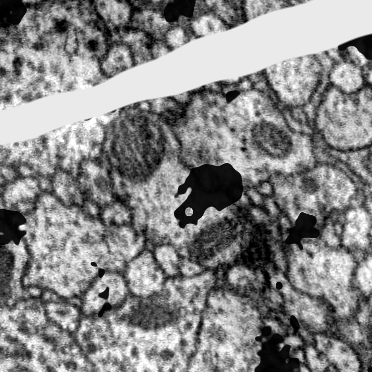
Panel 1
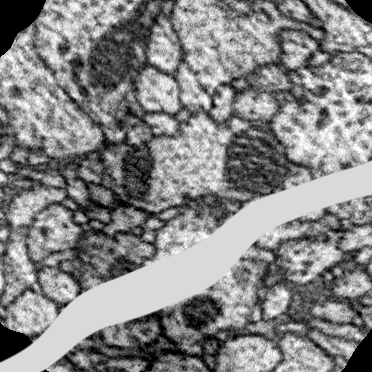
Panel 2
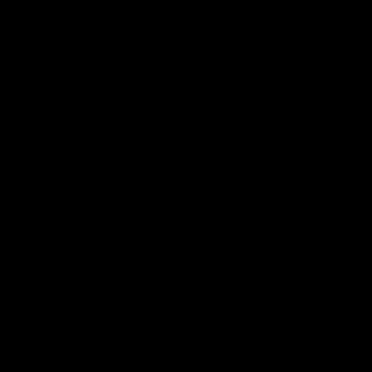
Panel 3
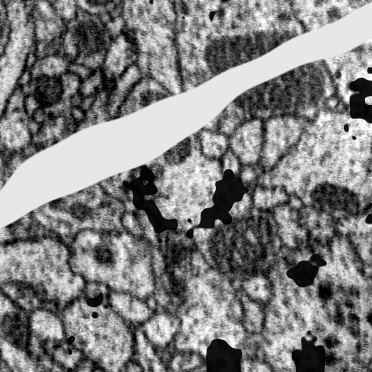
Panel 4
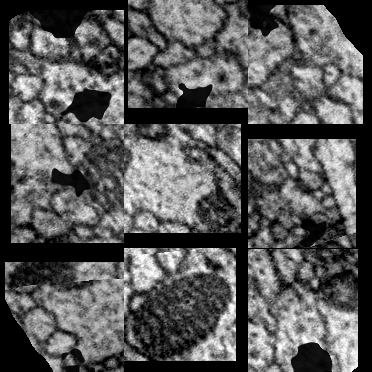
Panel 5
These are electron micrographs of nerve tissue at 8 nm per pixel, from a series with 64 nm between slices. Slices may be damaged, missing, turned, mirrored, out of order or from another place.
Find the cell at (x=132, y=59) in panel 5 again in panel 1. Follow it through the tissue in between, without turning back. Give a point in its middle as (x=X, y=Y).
(x=210, y=28)

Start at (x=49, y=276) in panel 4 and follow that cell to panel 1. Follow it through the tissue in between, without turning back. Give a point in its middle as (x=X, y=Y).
(x=348, y=123)

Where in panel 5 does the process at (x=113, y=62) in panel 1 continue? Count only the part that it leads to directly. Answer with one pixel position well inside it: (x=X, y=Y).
(x=77, y=147)

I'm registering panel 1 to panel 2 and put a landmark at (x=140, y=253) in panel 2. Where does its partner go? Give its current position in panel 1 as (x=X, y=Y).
(x=282, y=182)

